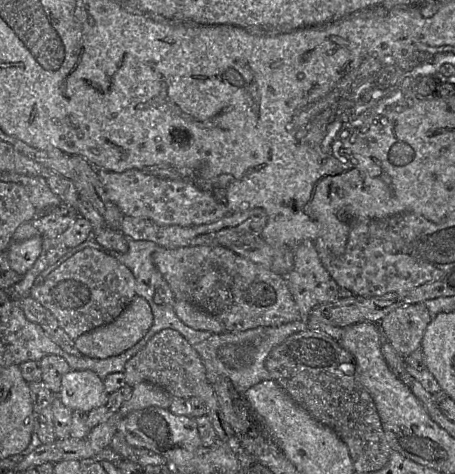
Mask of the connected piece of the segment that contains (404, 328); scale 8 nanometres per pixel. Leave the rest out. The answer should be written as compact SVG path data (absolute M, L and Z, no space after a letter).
M421 302L393 310L378 325L383 341L387 341L401 357L406 357L421 347L431 320L429 310Z

